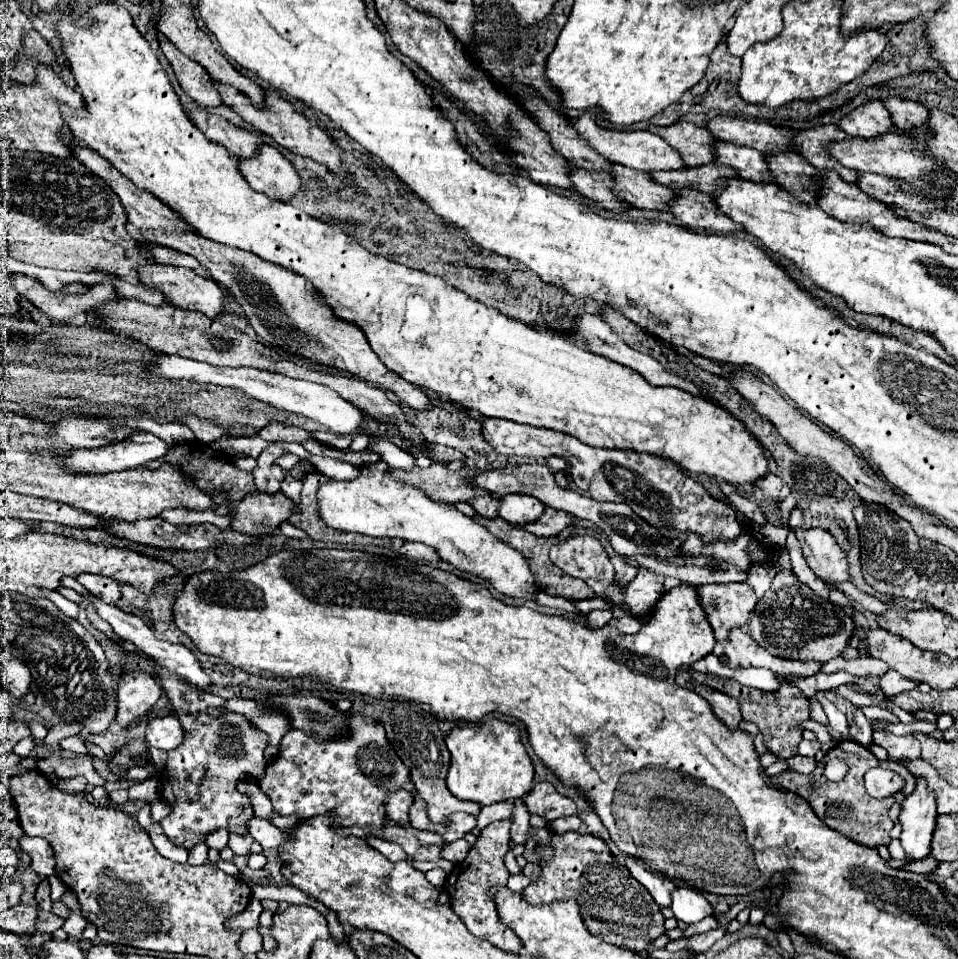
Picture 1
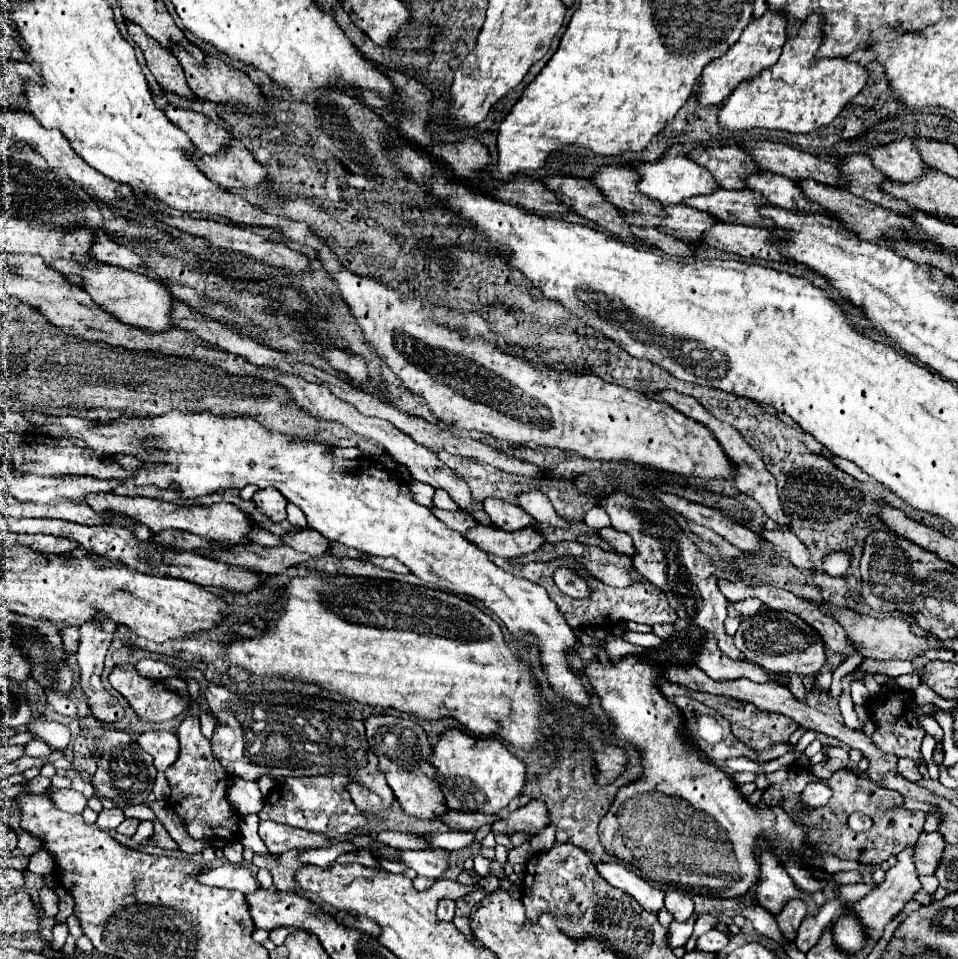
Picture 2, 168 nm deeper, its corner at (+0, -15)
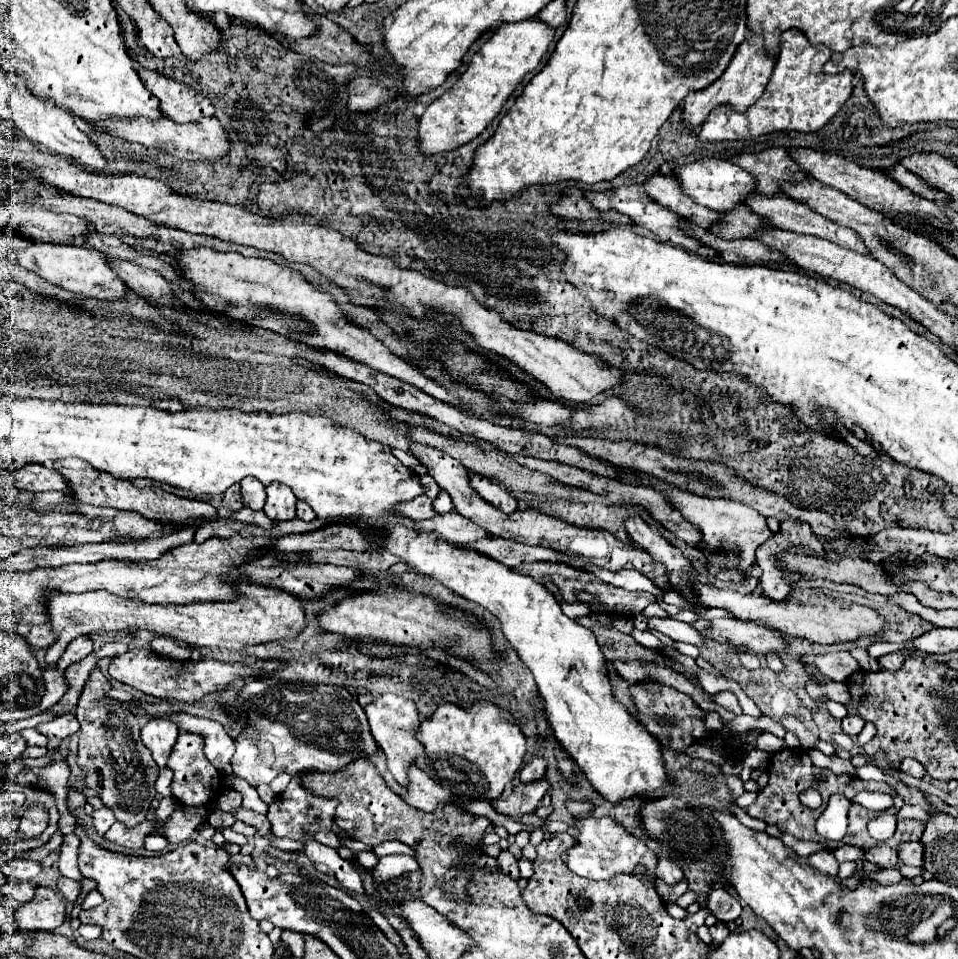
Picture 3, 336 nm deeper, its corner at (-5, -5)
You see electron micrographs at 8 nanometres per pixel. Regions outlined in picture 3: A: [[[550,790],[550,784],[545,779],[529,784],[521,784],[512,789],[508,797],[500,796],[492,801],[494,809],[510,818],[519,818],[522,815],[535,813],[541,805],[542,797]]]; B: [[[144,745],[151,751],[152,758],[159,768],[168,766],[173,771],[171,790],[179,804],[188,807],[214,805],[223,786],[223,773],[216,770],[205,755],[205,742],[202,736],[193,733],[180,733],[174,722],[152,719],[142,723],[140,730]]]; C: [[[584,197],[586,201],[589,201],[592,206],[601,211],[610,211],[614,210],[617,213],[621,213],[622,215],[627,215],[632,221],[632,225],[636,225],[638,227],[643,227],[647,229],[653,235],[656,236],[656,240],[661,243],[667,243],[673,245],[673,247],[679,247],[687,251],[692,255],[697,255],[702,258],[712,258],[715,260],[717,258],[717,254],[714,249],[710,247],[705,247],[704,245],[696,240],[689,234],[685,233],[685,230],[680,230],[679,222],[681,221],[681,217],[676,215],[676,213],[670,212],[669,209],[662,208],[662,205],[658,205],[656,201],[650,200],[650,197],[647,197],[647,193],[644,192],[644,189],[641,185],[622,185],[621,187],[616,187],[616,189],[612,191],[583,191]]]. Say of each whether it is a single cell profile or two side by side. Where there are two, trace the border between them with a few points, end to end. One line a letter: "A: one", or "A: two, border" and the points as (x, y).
A: one
B: two, border (180, 733), (173, 744), (166, 762), (167, 765)
C: one

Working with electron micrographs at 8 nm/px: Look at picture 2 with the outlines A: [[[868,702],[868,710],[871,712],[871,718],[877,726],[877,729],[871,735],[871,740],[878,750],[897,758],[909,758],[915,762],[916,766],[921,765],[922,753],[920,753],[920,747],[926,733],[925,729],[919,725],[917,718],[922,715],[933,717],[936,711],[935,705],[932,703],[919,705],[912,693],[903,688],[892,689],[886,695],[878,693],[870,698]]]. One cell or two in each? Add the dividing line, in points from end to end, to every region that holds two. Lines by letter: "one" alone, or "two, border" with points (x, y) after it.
A: one

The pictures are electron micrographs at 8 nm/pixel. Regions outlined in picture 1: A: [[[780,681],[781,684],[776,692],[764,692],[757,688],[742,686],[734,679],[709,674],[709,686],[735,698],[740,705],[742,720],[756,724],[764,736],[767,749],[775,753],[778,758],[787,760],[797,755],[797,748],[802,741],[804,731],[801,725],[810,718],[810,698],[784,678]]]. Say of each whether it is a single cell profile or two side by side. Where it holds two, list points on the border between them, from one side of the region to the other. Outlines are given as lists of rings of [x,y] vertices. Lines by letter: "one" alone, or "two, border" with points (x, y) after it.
A: one

